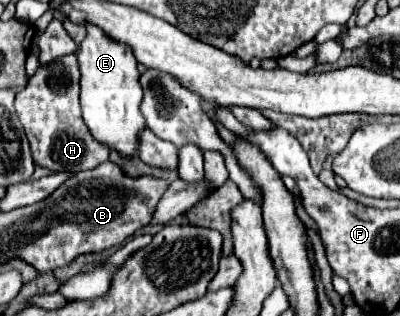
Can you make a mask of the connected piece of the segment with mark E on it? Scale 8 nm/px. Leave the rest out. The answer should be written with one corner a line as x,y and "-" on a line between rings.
84,23
86,37
78,45
78,67
80,67
80,103
84,123
90,127
92,135
118,151
124,157
134,157
138,147
138,133
146,127
140,113
142,87
138,83
138,69
134,53
126,43
114,43
98,25

